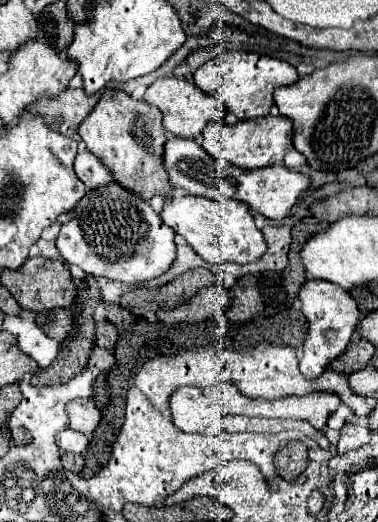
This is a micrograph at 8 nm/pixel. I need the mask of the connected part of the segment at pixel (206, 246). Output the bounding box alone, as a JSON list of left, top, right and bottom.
[160,195,266,263]

